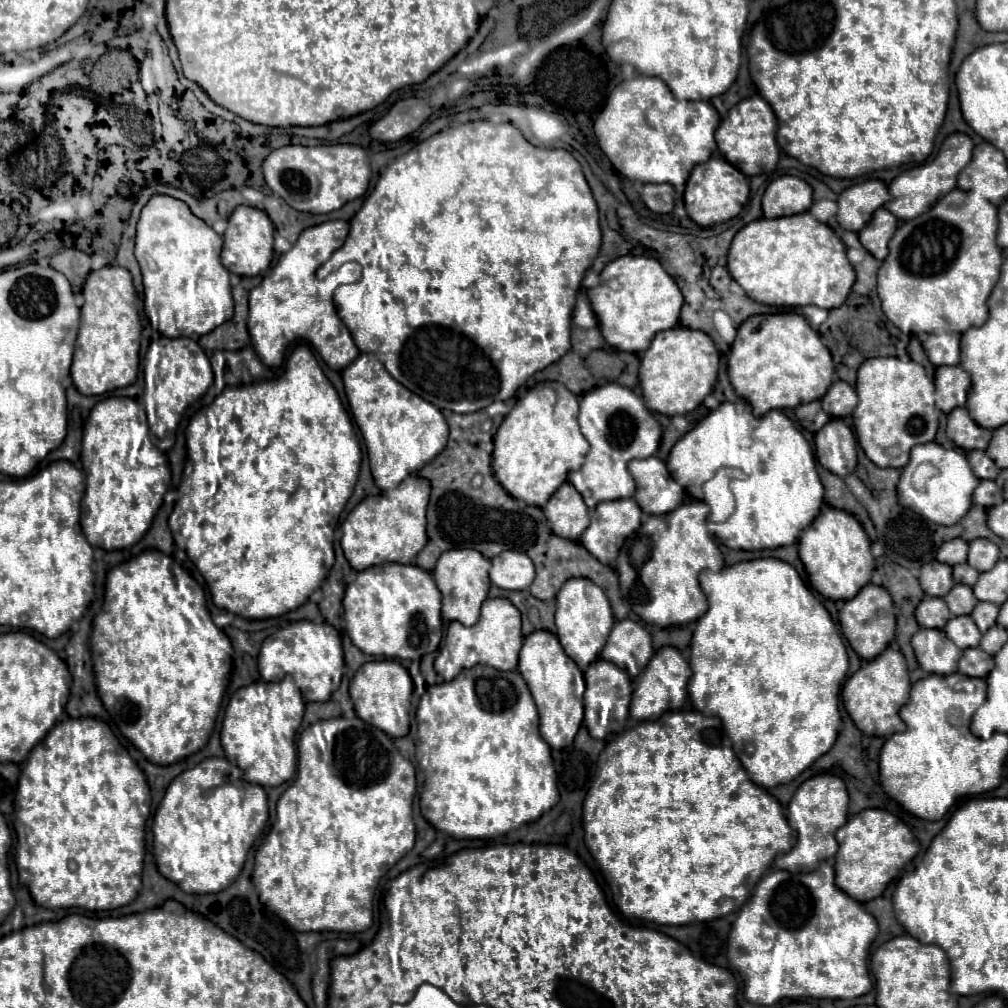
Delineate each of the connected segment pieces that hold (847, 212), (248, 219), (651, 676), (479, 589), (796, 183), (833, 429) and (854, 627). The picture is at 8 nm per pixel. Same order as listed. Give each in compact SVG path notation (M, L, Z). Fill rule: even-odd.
M865 180L845 188L839 194L839 210L837 222L851 232L859 232L873 216L877 208L881 208L891 194L881 180Z
M237 206L229 216L229 226L223 234L223 252L221 262L227 270L239 276L257 276L259 272L267 270L273 260L273 222L263 210L251 206Z
M665 646L655 652L651 664L633 680L635 692L631 700L631 718L635 720L655 720L667 710L679 710L687 700L687 680L691 678L691 668L677 648Z
M453 548L451 552L443 552L433 570L433 580L443 594L443 618L459 620L465 626L473 626L479 620L479 608L489 592L489 568L491 560L473 548ZM449 594L455 596L453 602L449 600Z
M797 176L775 178L763 194L765 218L793 216L807 212L813 204L813 188Z
M831 418L815 434L815 454L823 468L837 476L847 476L857 466L857 440L841 418Z
M867 584L859 590L859 594L845 602L845 606L839 612L839 625L843 636L851 642L855 652L863 660L871 660L879 656L887 648L887 644L895 636L895 606L891 600L891 594L877 584Z

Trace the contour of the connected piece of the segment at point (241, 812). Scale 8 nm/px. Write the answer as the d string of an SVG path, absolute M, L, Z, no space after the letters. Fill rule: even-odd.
M205 758L195 768L181 772L167 788L153 818L153 854L159 872L173 880L183 892L209 894L227 888L241 872L249 848L254 845L269 818L267 796L259 784L241 778L241 770L227 758Z

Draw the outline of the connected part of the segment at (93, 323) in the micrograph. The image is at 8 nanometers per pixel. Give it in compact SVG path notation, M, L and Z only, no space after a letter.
M105 266L91 272L83 286L85 304L81 308L81 328L75 344L71 378L81 394L95 396L135 382L139 372L141 322L135 308L137 296L129 270L121 266Z

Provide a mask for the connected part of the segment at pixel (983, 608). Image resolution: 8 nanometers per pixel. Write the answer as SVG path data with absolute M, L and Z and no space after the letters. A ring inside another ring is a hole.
M979 602L979 604L975 606L975 610L971 612L971 618L975 620L975 624L977 624L977 628L979 628L981 632L987 632L987 628L995 626L997 614L999 614L999 606L997 606L997 604Z

